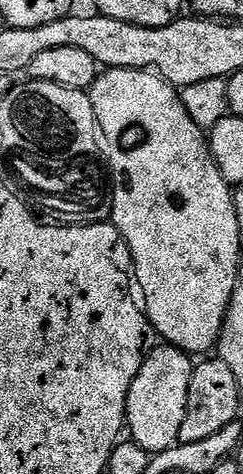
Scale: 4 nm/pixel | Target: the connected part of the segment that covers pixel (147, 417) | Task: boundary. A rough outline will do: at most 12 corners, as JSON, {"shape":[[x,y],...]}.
{"shape":[[153,347],[128,391],[149,454],[180,443],[193,357]]}

